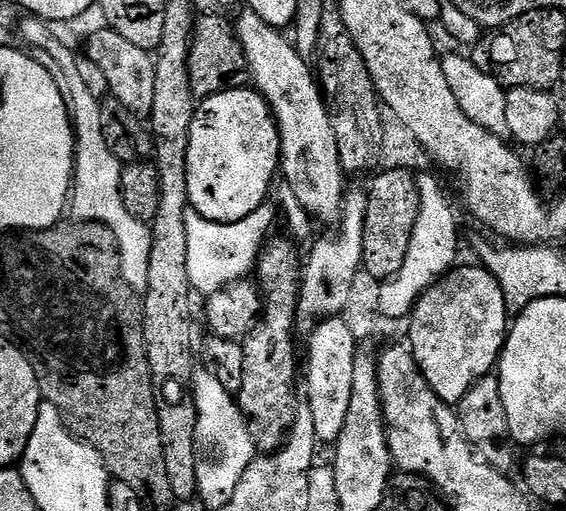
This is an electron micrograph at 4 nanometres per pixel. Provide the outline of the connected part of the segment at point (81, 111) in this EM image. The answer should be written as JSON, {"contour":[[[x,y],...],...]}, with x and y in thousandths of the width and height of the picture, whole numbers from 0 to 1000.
{"contour":[[[37,33],[32,74],[44,82],[44,92],[58,100],[72,98],[76,119],[92,139],[95,164],[102,164],[102,180],[110,180],[110,196],[117,204],[120,223],[127,231],[127,258],[134,264],[134,323],[131,354],[124,374],[124,419],[129,429],[143,434],[171,434],[194,454],[201,454],[201,470],[212,495],[212,523],[223,556],[242,571],[253,571],[261,554],[265,524],[265,477],[269,454],[260,434],[237,431],[230,415],[223,415],[223,399],[216,399],[212,374],[212,335],[216,319],[205,311],[201,297],[187,282],[187,266],[180,266],[180,227],[177,225],[178,196],[159,188],[147,170],[138,143],[140,112],[106,74],[92,68],[94,53],[72,35]]]}

